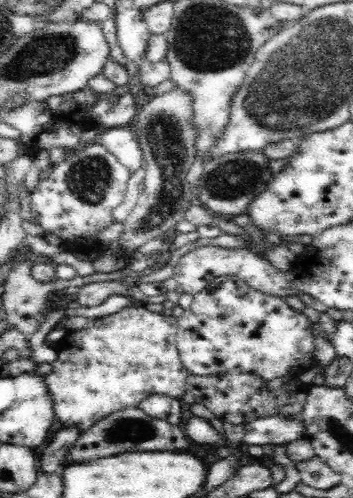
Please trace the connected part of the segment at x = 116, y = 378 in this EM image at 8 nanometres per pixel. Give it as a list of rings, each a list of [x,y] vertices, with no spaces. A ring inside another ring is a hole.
[[[145,305],[129,306],[113,315],[90,319],[85,329],[70,332],[56,342],[53,348],[57,358],[49,363],[51,371],[43,377],[55,412],[54,428],[67,429],[75,426],[80,436],[104,417],[127,408],[138,407],[146,397],[161,394],[181,401],[188,391],[187,378],[190,375],[179,359],[177,332],[178,319],[174,316],[165,317],[163,313],[153,313]]]

